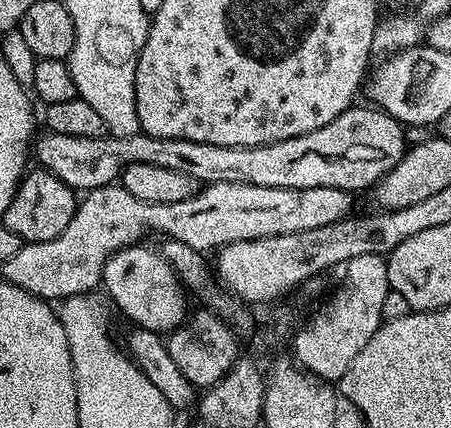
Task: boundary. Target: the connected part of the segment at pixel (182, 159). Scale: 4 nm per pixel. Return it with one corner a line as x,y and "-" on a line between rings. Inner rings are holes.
374,105
359,106
348,107
345,113
333,117
329,125
321,125
321,129
313,129
313,133
303,133
301,137
291,137
285,141
256,147
209,145
188,139
153,137
142,133
116,139
114,137
65,137
65,133
47,131
34,140
33,159
34,162
35,159
39,162
36,164
42,170
53,173
58,179
65,181
65,185
69,185
76,193
86,193
98,187
112,186
122,176
123,170
134,163
157,165
161,169
173,169
177,173
185,173
185,177
193,177
199,185
232,183
233,185
265,185
298,191
314,187
332,187
358,193
366,187
367,190
374,188
379,179
385,177
403,159
409,146
409,140
403,136
404,124

